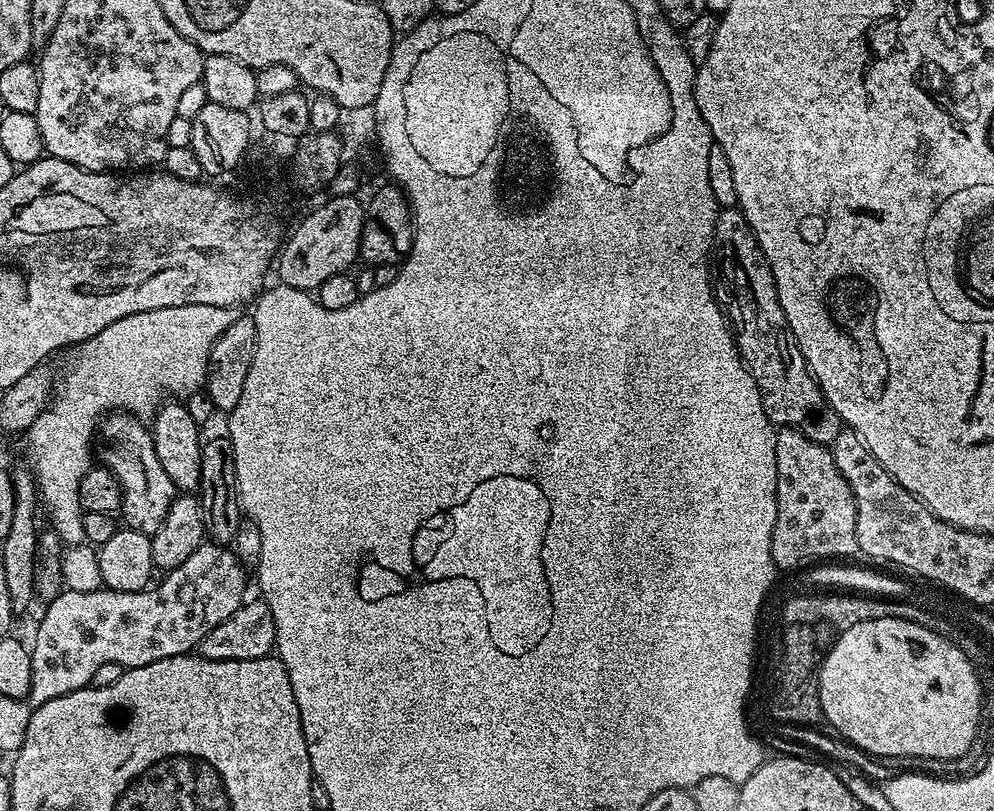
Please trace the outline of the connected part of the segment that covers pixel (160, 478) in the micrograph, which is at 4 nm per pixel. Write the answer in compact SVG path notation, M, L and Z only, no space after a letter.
M127 414L109 415L97 427L94 437L94 456L103 467L108 468L118 478L122 490L122 506L119 515L122 520L124 516L123 523L142 534L153 536L162 526L162 522L166 518L166 510L170 510L170 506L178 493L174 482L170 482L170 477L166 475L166 470L162 470L162 462L158 462L158 454L154 454L151 431L141 421Z

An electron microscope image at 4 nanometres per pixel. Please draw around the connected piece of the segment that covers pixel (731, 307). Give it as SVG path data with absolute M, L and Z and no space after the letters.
M739 207L720 208L716 213L710 249L710 279L716 303L720 305L732 329L732 335L736 338L740 359L758 386L768 421L780 428L797 428L802 434L806 434L806 438L810 438L810 442L830 446L834 438L838 438L842 427L840 415L826 402L818 382L812 377L806 358L802 358L802 350L798 350L798 342L778 302L774 274L770 274L770 266L758 246L758 238L754 238L754 230L750 230Z

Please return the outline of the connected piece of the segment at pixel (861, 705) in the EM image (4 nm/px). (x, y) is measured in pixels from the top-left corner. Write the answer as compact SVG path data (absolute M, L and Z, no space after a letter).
M874 618L870 622L858 622L858 626L850 626L839 633L840 636L832 644L832 649L823 653L818 664L818 678L820 676L820 693L818 699L823 719L840 728L840 732L849 740L853 749L860 749L866 753L872 748L873 754L888 754L889 756L914 755L918 758L944 759L945 756L957 756L968 748L968 740L972 740L972 732L976 729L976 676L972 676L972 668L968 668L968 660L956 652L956 648L948 648L944 640L936 640L932 632L924 632L924 628L913 628L911 620L902 618Z

